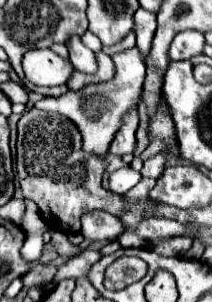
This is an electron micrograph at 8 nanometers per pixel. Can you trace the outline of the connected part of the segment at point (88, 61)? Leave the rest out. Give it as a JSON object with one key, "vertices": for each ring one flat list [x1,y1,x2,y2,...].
{"vertices":[[73,35,71,39,67,39,65,45,69,49,69,61,73,63,75,69,79,69,83,73,93,73,97,69,95,53,83,45,79,35]]}

